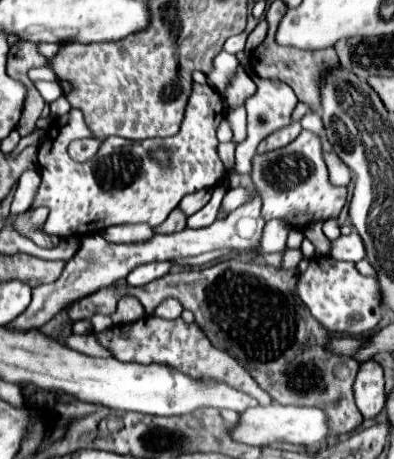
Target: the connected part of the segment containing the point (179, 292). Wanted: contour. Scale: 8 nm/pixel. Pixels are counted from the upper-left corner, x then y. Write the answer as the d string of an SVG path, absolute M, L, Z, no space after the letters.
M229 259L203 271L191 269L167 273L165 277L143 285L143 289L131 285L103 287L97 293L71 303L67 315L73 321L91 319L95 313L111 315L117 301L125 295L137 297L151 315L163 299L175 297L185 309L193 311L195 323L211 343L245 365L251 377L273 397L273 401L295 407L317 407L327 415L327 427L331 433L351 433L363 423L363 415L353 401L353 381L359 363L325 349L329 333L313 321L309 309L305 309L295 295L295 279L297 269L283 271Z

